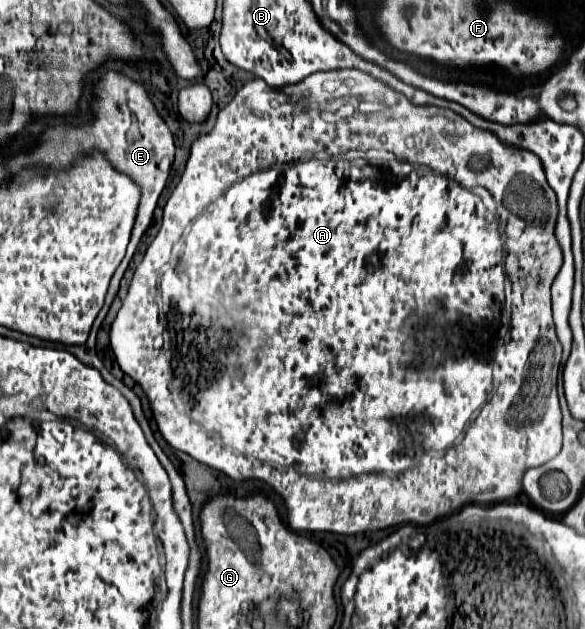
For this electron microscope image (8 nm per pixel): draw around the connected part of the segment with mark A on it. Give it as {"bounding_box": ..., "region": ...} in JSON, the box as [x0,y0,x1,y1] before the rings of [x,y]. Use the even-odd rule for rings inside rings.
{"bounding_box":[110,70,562,534],"region":[[[358,70],[318,72],[308,76],[302,84],[294,84],[294,88],[280,90],[254,78],[246,82],[232,102],[220,110],[212,132],[200,136],[192,144],[180,184],[170,194],[164,208],[162,228],[136,268],[128,296],[110,328],[110,344],[120,370],[140,384],[148,396],[154,420],[164,440],[198,462],[228,474],[232,480],[264,480],[286,502],[288,524],[292,530],[360,534],[398,524],[426,526],[468,504],[492,504],[514,498],[522,490],[524,472],[552,460],[561,451],[562,412],[556,394],[556,376],[562,346],[554,332],[550,304],[550,286],[562,268],[562,250],[554,236],[556,214],[556,194],[546,184],[540,160],[532,156],[532,152],[498,144],[498,138],[492,132],[472,128],[470,122],[456,112],[434,106],[414,106],[406,96]],[[380,124],[386,124],[386,128],[380,130]],[[390,124],[400,128],[390,132]],[[472,156],[484,156],[488,160],[484,170],[474,172],[468,166]],[[476,186],[488,188],[496,202],[500,224],[506,226],[505,270],[510,282],[506,286],[505,302],[504,248],[498,222],[484,208],[482,200],[468,190]],[[511,284],[512,292],[508,289]],[[502,304],[511,307],[510,340],[503,348],[496,346]],[[165,330],[166,352],[170,352],[170,356],[163,353],[162,334]]]}

